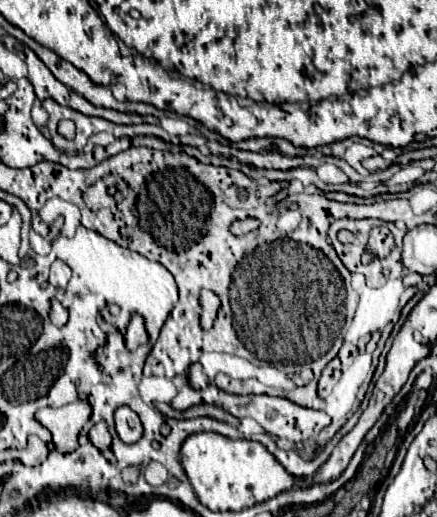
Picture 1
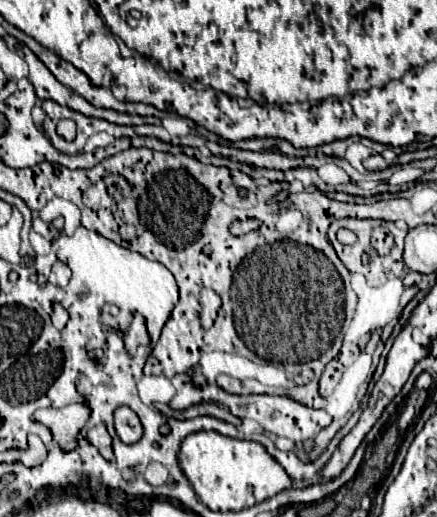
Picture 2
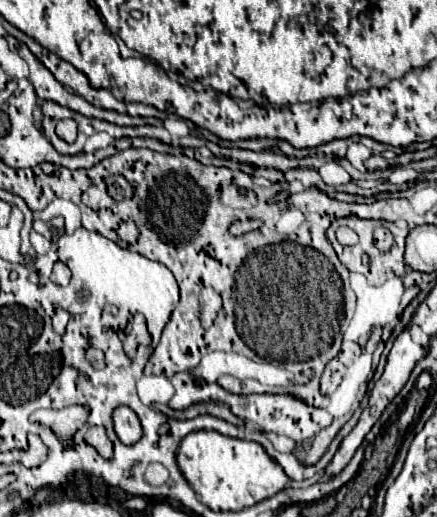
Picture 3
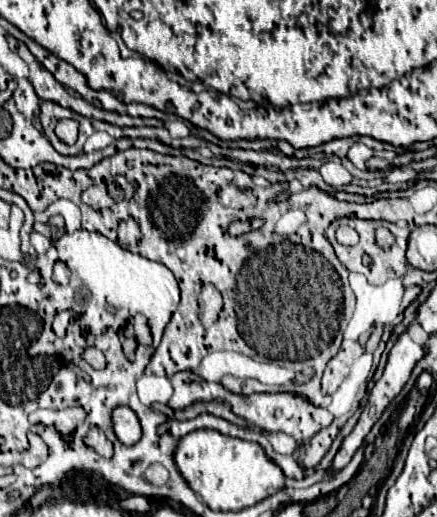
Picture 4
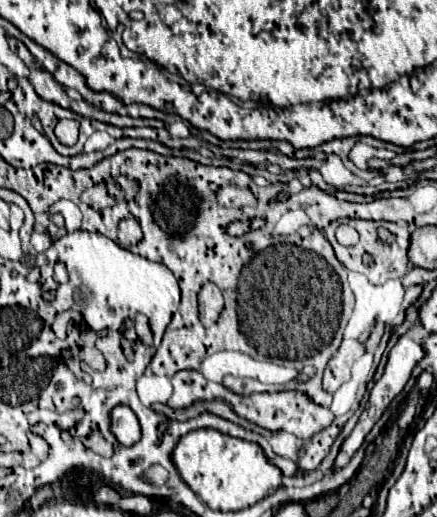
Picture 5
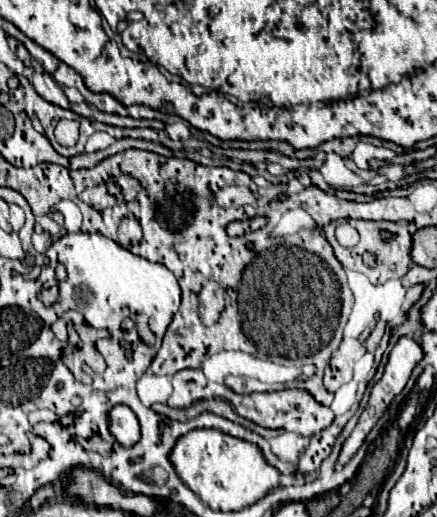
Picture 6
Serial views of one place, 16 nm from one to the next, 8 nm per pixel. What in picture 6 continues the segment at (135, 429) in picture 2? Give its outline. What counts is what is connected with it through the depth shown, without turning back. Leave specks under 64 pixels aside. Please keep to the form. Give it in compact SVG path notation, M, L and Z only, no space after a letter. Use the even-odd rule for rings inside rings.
M118 404L108 412L110 434L126 448L134 446L140 440L141 431L138 418L128 406Z

